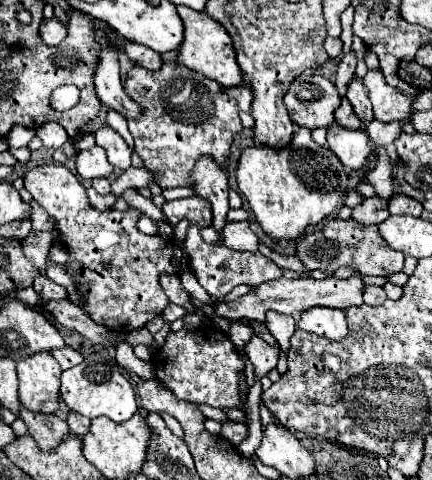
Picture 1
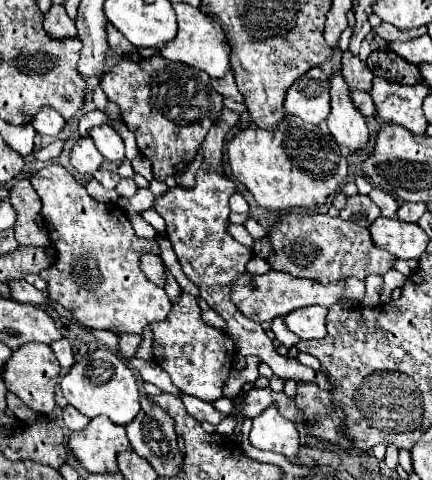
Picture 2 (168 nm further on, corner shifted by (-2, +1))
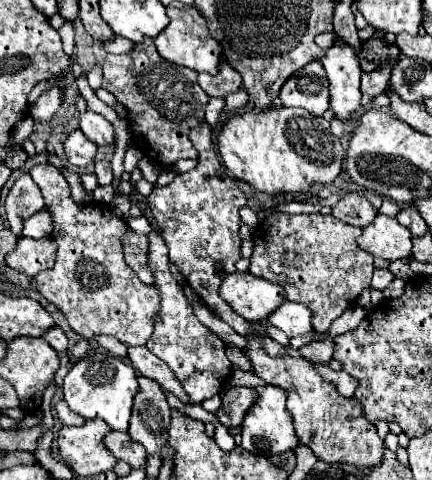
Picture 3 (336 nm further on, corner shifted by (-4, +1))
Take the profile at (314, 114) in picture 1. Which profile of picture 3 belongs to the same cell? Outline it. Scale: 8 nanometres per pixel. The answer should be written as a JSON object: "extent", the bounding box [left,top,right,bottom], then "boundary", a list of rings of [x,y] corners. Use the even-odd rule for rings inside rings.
{"extent":[280,59,328,115],"boundary":[[[318,59],[292,73],[280,89],[280,103],[284,107],[302,107],[312,115],[322,115],[328,105],[328,77]]]}

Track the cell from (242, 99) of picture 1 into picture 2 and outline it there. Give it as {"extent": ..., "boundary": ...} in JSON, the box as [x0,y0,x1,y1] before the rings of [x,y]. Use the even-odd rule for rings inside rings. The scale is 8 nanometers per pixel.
{"extent":[212,71,244,103],"boundary":[[[228,71],[226,77],[222,77],[222,79],[212,79],[212,87],[214,87],[218,93],[222,93],[224,97],[230,97],[230,99],[236,101],[236,103],[242,103],[242,101],[244,101],[244,95],[238,91],[232,71]]]}

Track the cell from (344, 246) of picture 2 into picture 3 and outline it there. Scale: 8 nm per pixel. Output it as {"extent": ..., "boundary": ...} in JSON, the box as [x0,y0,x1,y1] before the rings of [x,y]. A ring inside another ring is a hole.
{"extent":[248,213,374,331],"boundary":[[[272,213],[252,231],[254,251],[248,273],[268,279],[270,283],[280,283],[288,301],[302,303],[312,311],[314,331],[326,331],[330,323],[370,287],[374,257],[360,251],[356,243],[360,231],[362,229],[346,225],[332,215]]]}

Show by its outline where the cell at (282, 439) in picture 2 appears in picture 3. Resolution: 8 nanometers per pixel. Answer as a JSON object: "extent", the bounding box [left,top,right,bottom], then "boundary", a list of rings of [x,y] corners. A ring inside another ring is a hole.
{"extent":[240,385,298,455],"boundary":[[[262,385],[262,387],[254,387],[256,391],[256,401],[252,403],[252,407],[246,411],[244,421],[240,425],[240,433],[242,433],[242,447],[246,451],[252,451],[256,455],[278,455],[284,451],[292,451],[298,447],[298,437],[294,433],[294,423],[292,423],[292,415],[286,411],[286,395],[284,391],[280,391],[278,387],[272,385]]]}

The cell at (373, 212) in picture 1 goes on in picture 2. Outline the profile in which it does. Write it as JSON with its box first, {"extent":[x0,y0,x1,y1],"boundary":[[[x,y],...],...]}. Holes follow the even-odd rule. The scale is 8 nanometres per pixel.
{"extent":[340,195,380,227],"boundary":[[[354,195],[354,197],[348,197],[348,203],[340,211],[340,217],[344,221],[350,221],[362,227],[370,227],[380,217],[380,211],[378,211],[378,205],[370,197]]]}

